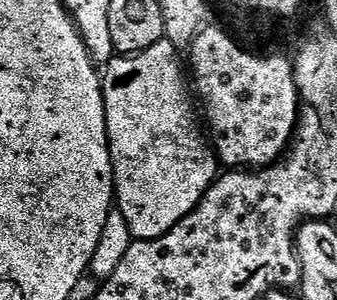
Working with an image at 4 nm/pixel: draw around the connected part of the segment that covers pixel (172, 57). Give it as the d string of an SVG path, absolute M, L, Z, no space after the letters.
M162 39L134 56L117 55L108 61L102 72L103 100L104 128L108 131L106 156L110 161L115 207L135 239L157 240L197 208L218 176L218 161L202 131L181 53L171 41Z

